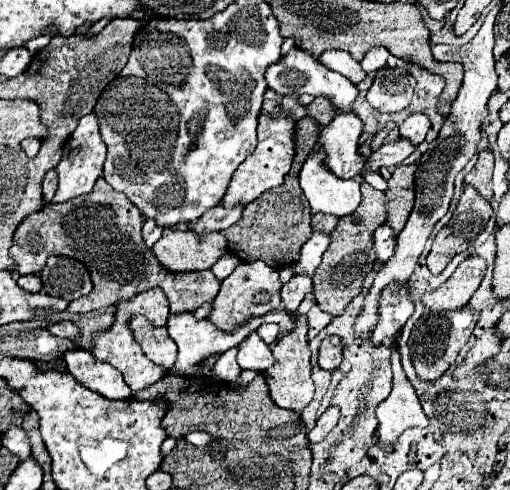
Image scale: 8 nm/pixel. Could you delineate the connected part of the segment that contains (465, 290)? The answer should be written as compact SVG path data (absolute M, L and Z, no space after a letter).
M469 256L457 266L457 270L443 286L439 286L433 292L427 292L421 298L421 302L425 308L435 312L459 310L469 302L471 294L479 288L483 274L485 274L485 260L479 256Z

